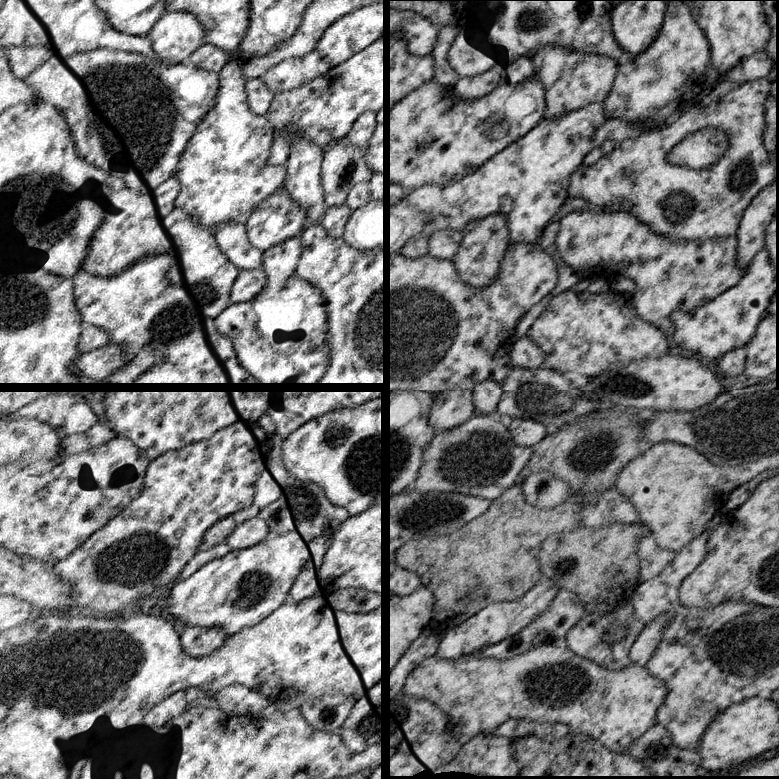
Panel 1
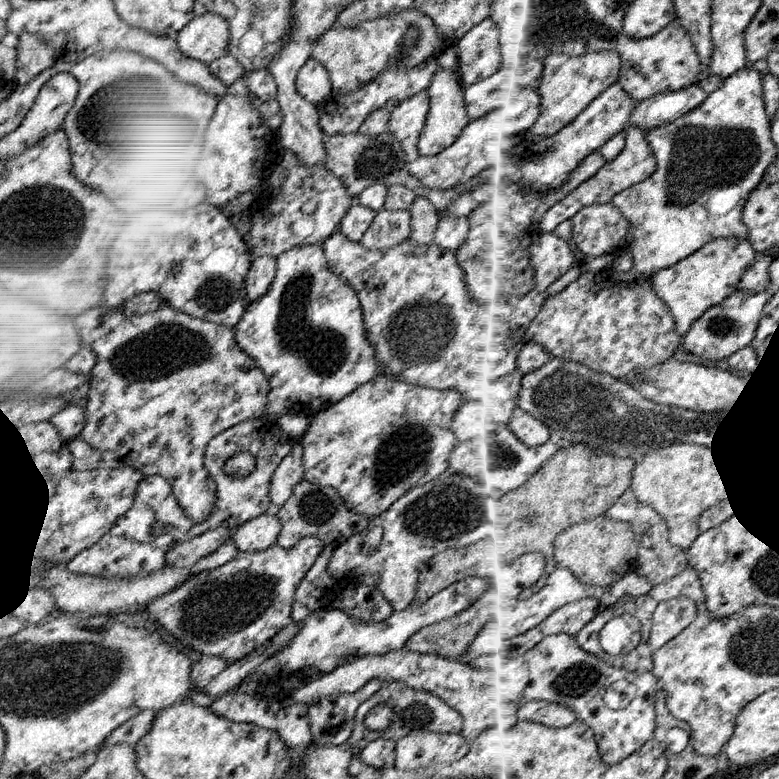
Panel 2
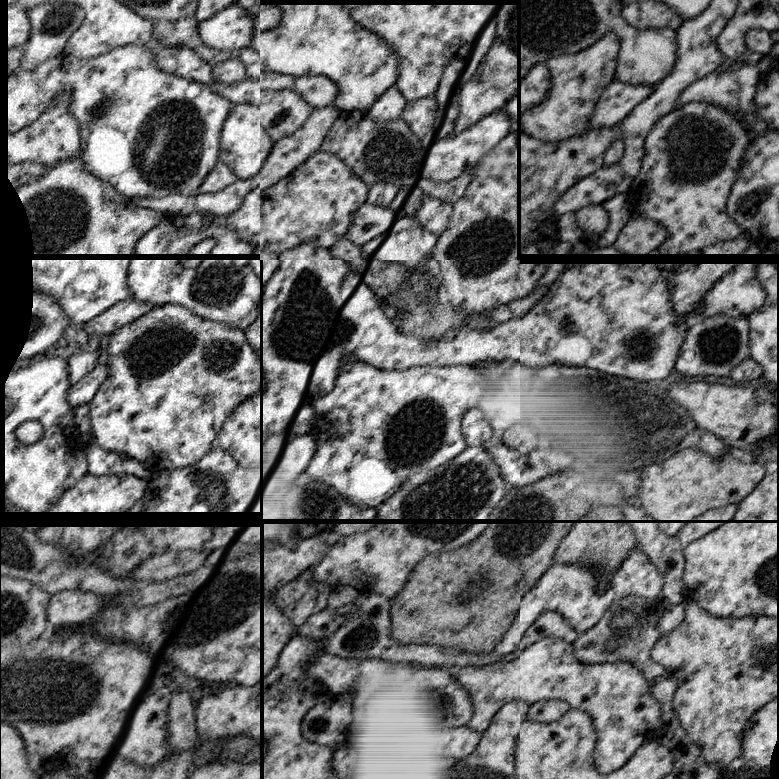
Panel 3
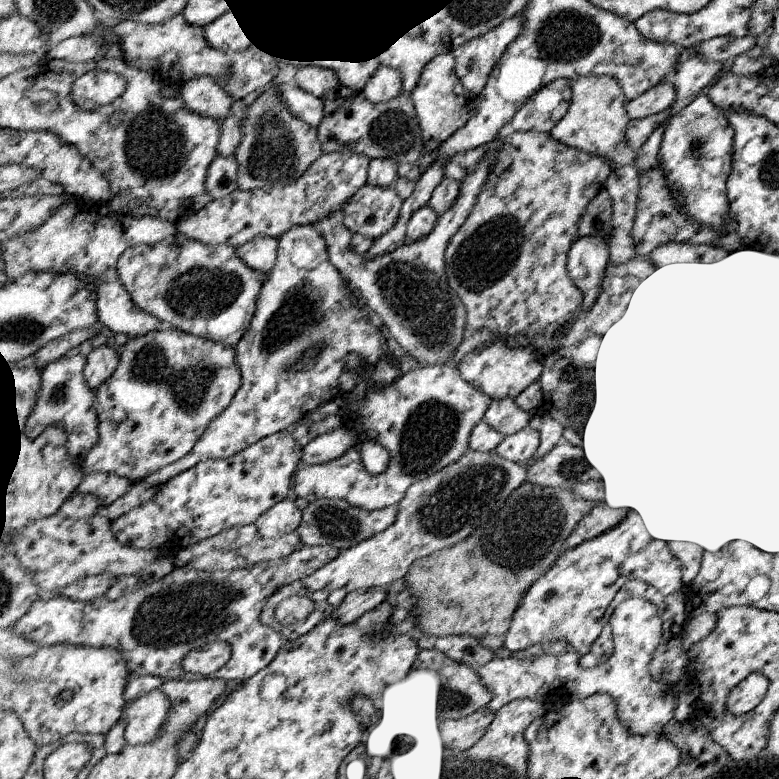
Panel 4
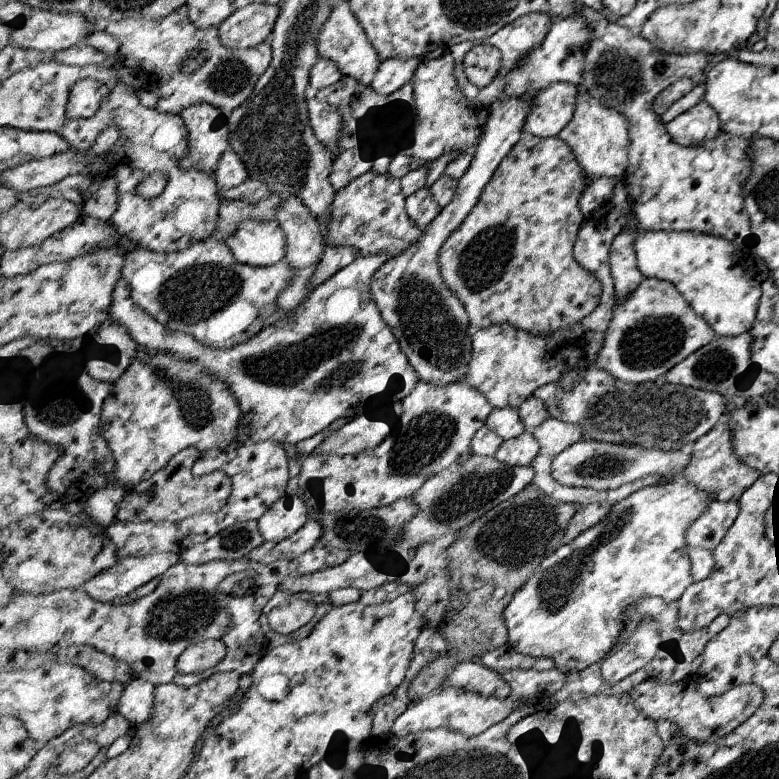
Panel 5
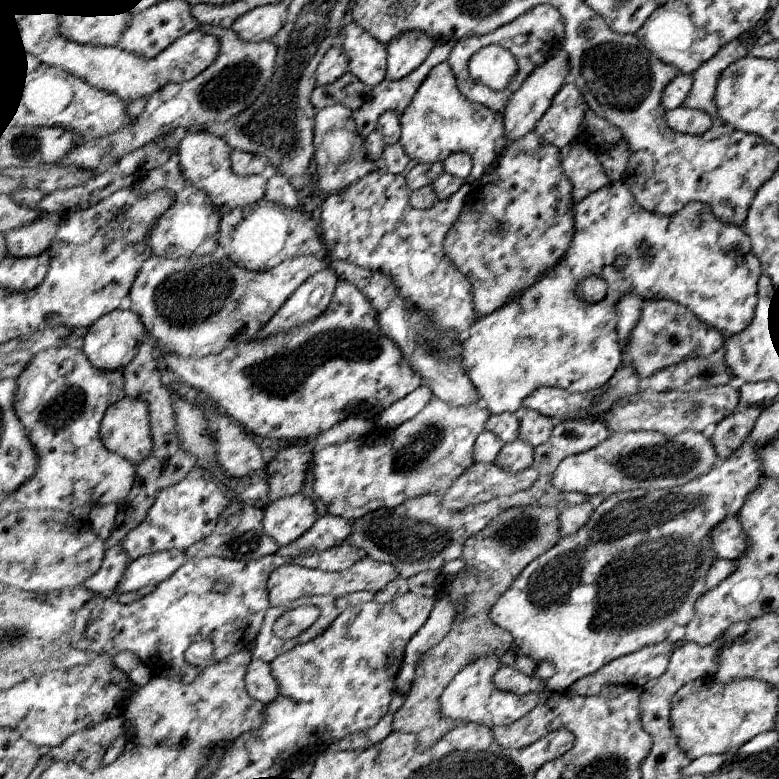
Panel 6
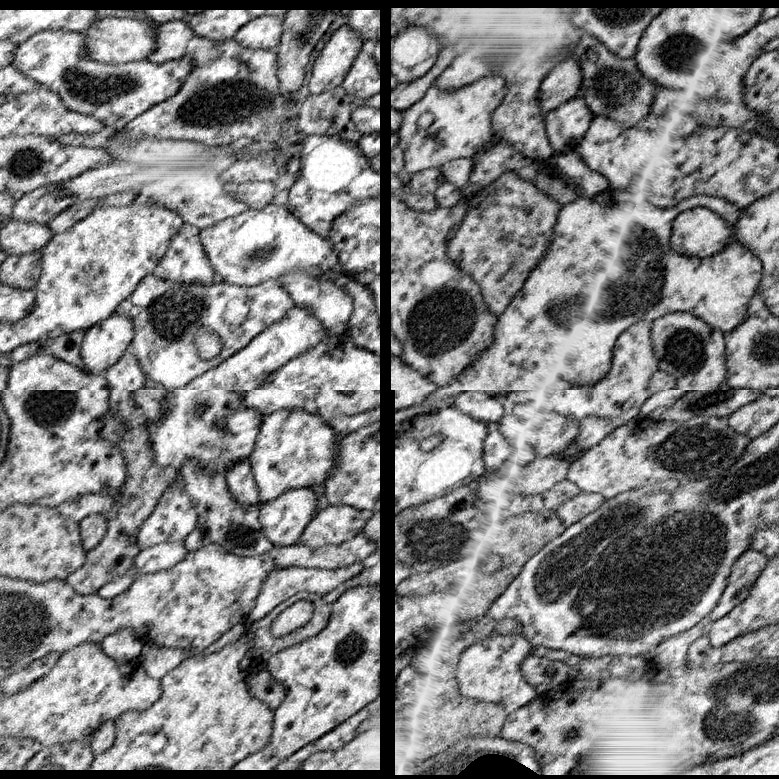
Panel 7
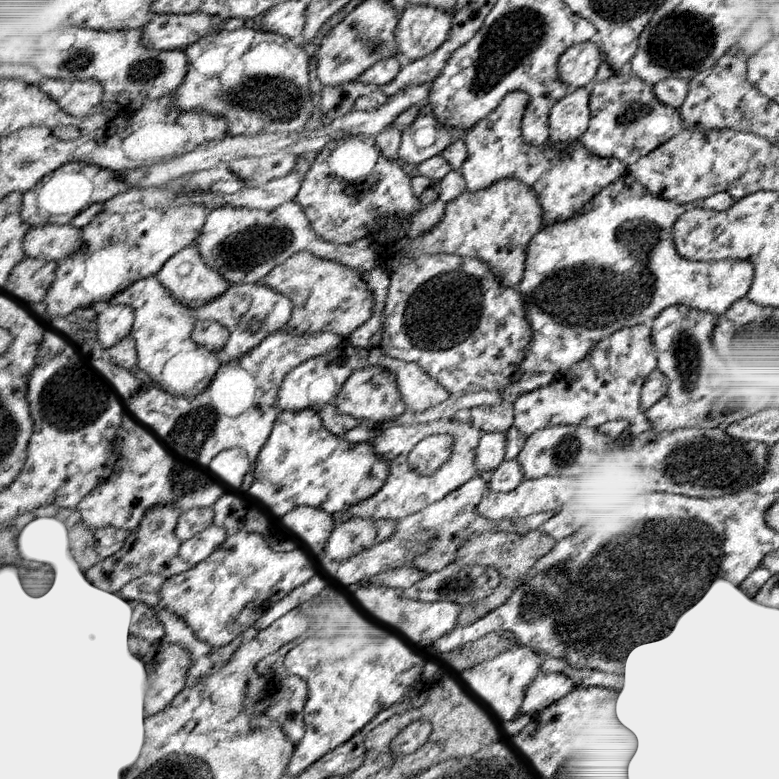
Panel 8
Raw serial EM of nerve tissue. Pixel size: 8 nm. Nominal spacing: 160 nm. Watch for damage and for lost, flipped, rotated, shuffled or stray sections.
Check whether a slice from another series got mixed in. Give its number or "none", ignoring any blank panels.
none

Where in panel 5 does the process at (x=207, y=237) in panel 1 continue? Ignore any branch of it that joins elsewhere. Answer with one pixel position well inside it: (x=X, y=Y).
(x=205, y=292)

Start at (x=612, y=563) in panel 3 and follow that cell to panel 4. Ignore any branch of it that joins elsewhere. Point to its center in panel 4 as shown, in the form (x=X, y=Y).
(x=600, y=519)

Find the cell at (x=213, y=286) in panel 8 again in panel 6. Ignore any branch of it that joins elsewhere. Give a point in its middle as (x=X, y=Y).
(x=190, y=229)

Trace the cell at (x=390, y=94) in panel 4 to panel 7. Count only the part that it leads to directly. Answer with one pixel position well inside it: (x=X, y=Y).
(x=412, y=53)

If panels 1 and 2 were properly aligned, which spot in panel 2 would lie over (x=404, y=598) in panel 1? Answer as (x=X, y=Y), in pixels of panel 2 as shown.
(x=411, y=603)

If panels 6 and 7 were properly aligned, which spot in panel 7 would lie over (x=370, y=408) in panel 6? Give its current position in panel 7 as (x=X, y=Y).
(x=359, y=403)

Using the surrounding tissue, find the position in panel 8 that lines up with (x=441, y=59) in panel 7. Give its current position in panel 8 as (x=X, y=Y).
(x=439, y=49)

